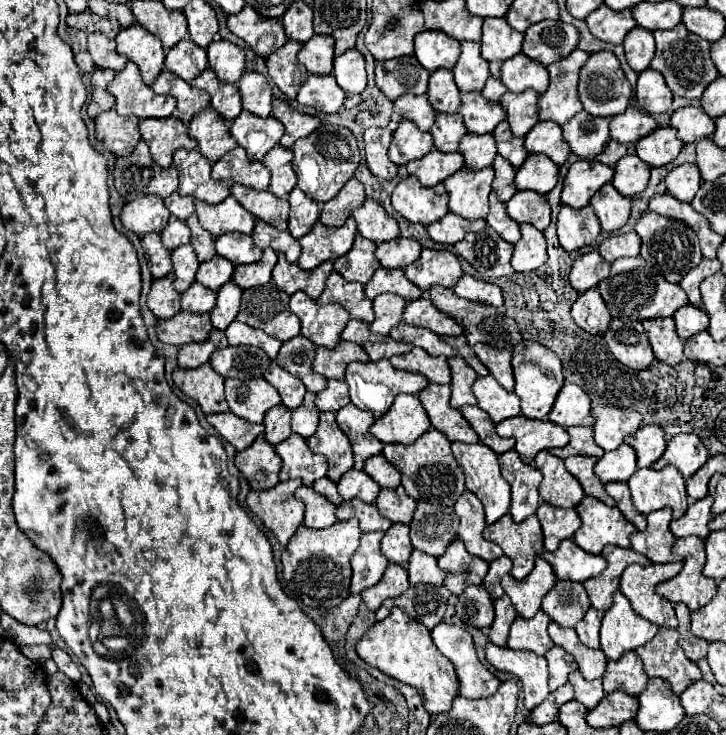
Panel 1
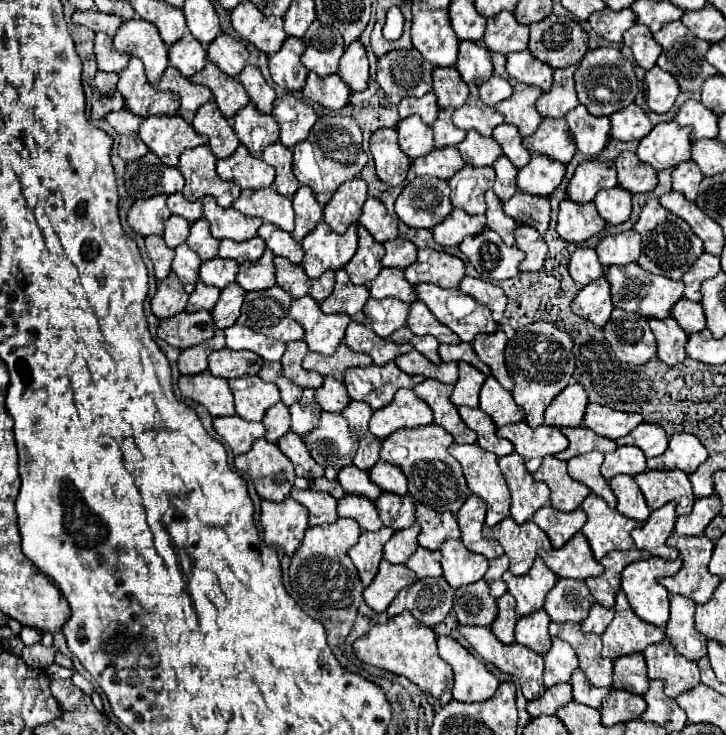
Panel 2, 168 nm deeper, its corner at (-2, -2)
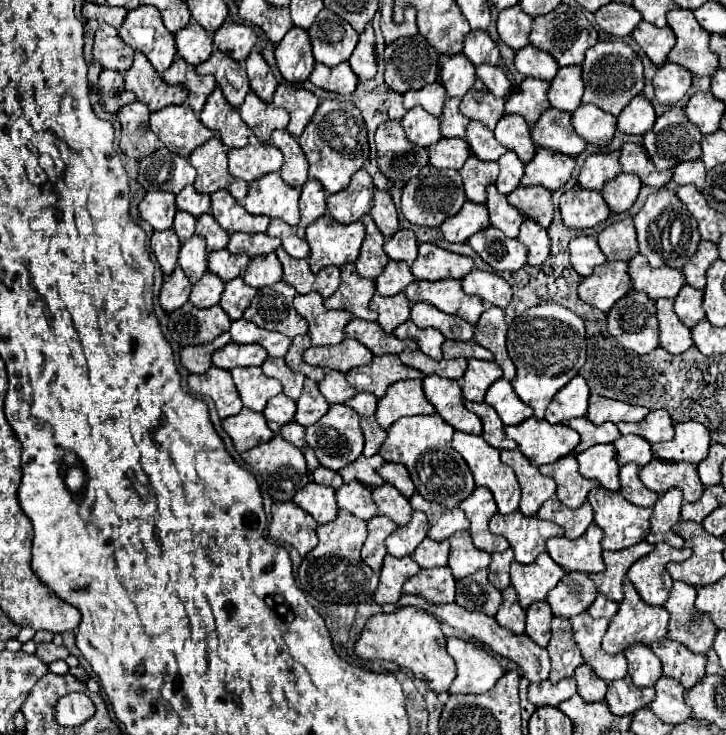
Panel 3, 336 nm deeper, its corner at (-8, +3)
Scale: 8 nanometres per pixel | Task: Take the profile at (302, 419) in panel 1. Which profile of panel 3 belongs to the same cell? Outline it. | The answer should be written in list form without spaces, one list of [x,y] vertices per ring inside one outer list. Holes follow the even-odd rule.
[[[306,380],[306,382],[304,382],[302,396],[300,396],[300,400],[298,400],[296,404],[298,404],[298,410],[296,410],[294,420],[296,420],[300,426],[316,424],[316,422],[328,412],[328,408],[330,408],[328,402],[324,400],[324,396],[322,396],[320,390],[318,390],[318,384],[312,382],[312,380]]]

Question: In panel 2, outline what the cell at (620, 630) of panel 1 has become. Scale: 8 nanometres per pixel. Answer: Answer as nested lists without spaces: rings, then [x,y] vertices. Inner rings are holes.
[[[624,591],[616,595],[614,611],[614,619],[602,633],[602,657],[618,659],[622,655],[644,651],[648,645],[660,643],[664,639],[662,629],[642,621],[632,611]]]

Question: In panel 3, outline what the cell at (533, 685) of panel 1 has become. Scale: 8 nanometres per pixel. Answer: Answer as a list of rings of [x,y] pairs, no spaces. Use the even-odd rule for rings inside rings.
[[[402,594],[402,598],[398,600],[398,606],[416,606],[416,608],[424,608],[428,612],[432,612],[438,620],[450,624],[452,628],[476,638],[478,642],[486,644],[492,652],[516,662],[520,666],[520,670],[524,672],[524,676],[530,680],[530,684],[540,684],[544,680],[548,680],[548,674],[550,674],[550,656],[548,656],[548,650],[546,648],[540,648],[536,642],[532,642],[526,634],[522,636],[516,636],[512,634],[510,630],[504,630],[500,624],[496,624],[496,620],[492,616],[486,616],[482,612],[468,612],[464,610],[462,606],[458,604],[442,604],[442,606],[430,606],[426,600],[420,600],[418,596],[410,596],[410,594]]]

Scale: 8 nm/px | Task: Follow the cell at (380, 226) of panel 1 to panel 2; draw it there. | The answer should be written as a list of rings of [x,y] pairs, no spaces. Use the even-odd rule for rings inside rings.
[[[374,197],[366,199],[362,217],[358,223],[366,227],[374,235],[374,239],[380,243],[386,243],[398,235],[398,223],[388,215],[386,207]]]

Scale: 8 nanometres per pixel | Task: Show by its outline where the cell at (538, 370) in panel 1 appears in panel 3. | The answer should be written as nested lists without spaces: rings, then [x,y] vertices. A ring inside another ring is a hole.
[[[538,304],[534,308],[528,308],[522,316],[518,316],[510,326],[508,326],[508,354],[518,370],[516,380],[512,380],[514,392],[520,396],[524,404],[528,404],[534,410],[534,416],[538,420],[544,418],[546,406],[552,402],[554,394],[560,392],[584,366],[586,362],[586,332],[584,332],[584,322],[580,316],[570,312],[564,306],[558,304]]]

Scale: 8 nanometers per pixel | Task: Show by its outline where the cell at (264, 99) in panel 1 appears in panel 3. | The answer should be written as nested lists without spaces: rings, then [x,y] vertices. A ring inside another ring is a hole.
[[[252,52],[248,58],[246,58],[246,72],[248,72],[248,78],[250,78],[250,88],[256,96],[260,96],[264,102],[272,102],[272,96],[276,92],[276,78],[274,74],[270,72],[266,60],[258,54],[258,52]]]

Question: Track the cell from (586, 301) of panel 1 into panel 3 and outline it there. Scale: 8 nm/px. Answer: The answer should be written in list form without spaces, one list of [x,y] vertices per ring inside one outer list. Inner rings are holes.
[[[606,262],[594,270],[590,278],[584,278],[578,286],[578,296],[602,310],[608,312],[622,296],[630,290],[630,276],[626,262]]]

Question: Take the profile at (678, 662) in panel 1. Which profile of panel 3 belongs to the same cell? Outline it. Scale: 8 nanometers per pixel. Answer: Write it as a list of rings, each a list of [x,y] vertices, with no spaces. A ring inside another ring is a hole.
[[[668,638],[658,640],[650,648],[660,658],[664,674],[676,678],[686,690],[692,688],[704,676],[704,666],[706,666],[704,654],[694,654],[682,644],[676,644],[674,640]]]

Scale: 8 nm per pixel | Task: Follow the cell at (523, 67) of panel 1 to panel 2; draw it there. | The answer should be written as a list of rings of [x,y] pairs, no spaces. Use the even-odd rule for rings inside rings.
[[[528,51],[510,53],[506,61],[506,69],[512,79],[526,85],[536,85],[542,91],[550,89],[552,85],[552,67],[534,59]]]

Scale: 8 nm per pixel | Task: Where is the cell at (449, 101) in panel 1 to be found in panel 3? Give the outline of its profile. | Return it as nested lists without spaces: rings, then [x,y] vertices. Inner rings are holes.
[[[464,54],[458,56],[440,56],[440,74],[438,82],[446,88],[448,98],[462,98],[468,90],[472,90],[476,74],[474,66]]]

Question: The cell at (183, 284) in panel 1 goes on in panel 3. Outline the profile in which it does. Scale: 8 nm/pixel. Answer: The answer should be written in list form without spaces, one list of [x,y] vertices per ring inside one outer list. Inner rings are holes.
[[[192,236],[186,244],[182,244],[178,264],[192,284],[196,284],[200,276],[206,272],[206,260],[208,260],[208,250],[204,238]]]

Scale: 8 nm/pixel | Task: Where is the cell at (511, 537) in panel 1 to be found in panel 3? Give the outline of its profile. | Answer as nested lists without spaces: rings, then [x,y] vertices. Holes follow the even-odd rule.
[[[520,510],[510,514],[494,514],[490,520],[490,530],[494,534],[504,536],[514,554],[516,562],[530,564],[536,560],[540,552],[546,550],[546,540],[554,536],[562,536],[564,530],[548,520],[542,520],[538,516],[524,516]]]

